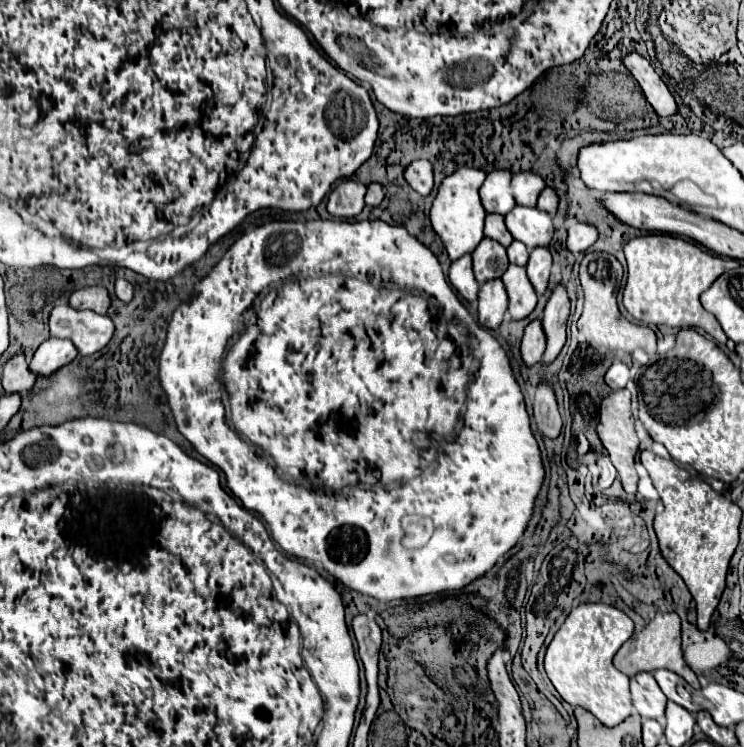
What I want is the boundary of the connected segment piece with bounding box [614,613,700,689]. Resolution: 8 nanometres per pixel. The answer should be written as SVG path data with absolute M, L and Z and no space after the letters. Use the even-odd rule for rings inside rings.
M656 613L656 617L636 635L632 635L616 653L614 657L616 669L620 669L624 675L634 677L642 671L656 671L656 669L668 669L684 677L694 689L700 689L696 673L686 665L680 649L680 617L676 613Z

